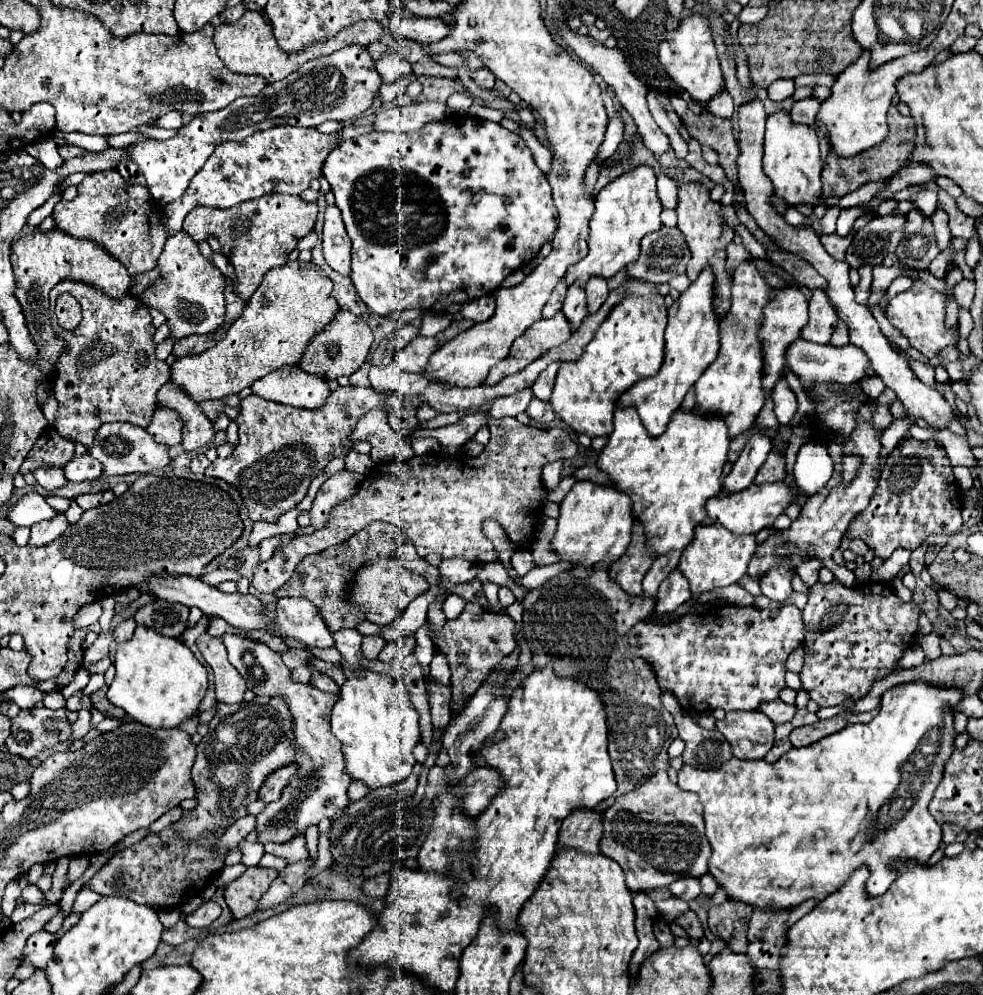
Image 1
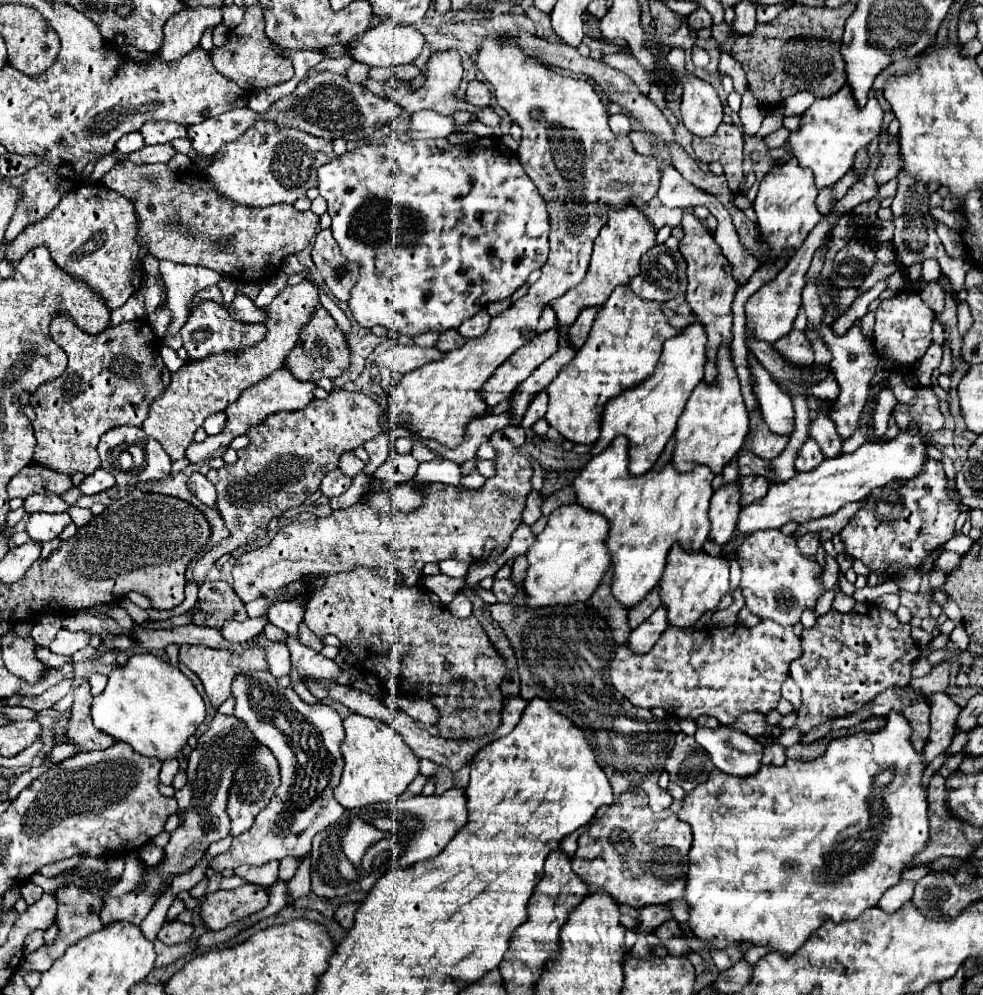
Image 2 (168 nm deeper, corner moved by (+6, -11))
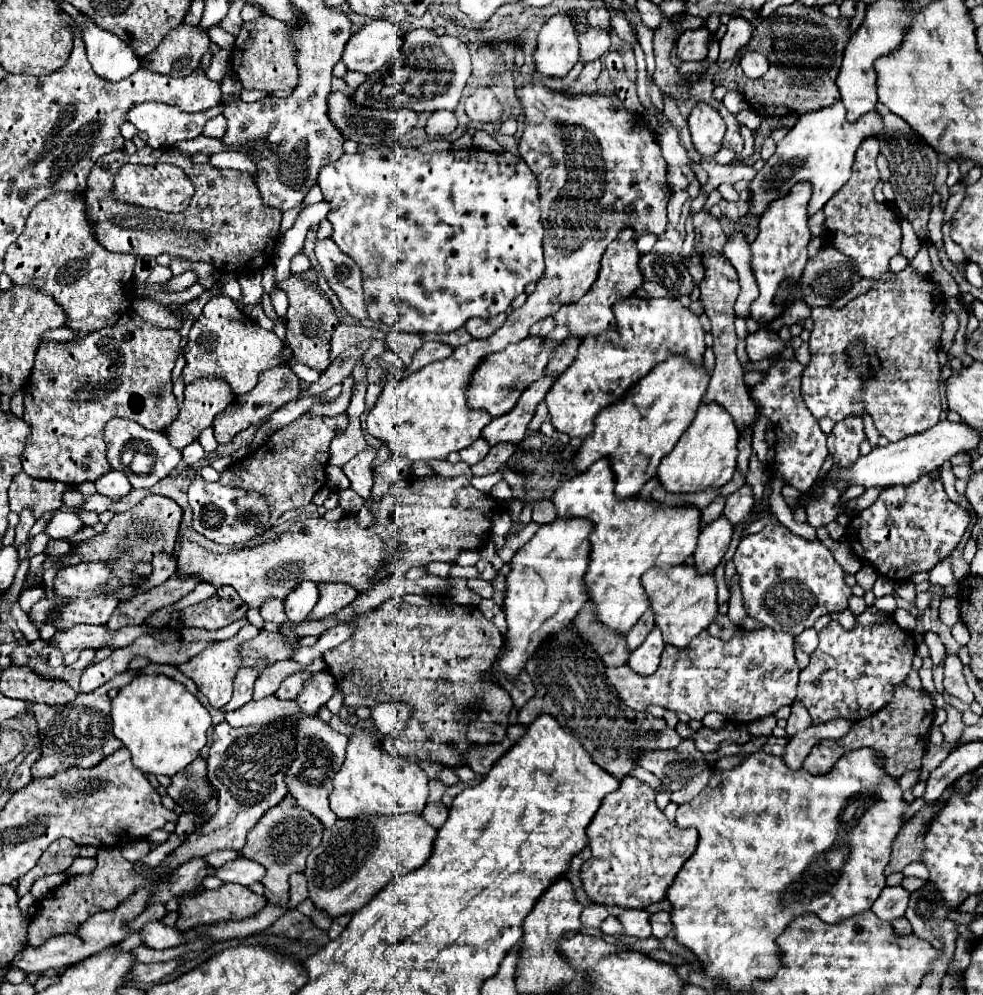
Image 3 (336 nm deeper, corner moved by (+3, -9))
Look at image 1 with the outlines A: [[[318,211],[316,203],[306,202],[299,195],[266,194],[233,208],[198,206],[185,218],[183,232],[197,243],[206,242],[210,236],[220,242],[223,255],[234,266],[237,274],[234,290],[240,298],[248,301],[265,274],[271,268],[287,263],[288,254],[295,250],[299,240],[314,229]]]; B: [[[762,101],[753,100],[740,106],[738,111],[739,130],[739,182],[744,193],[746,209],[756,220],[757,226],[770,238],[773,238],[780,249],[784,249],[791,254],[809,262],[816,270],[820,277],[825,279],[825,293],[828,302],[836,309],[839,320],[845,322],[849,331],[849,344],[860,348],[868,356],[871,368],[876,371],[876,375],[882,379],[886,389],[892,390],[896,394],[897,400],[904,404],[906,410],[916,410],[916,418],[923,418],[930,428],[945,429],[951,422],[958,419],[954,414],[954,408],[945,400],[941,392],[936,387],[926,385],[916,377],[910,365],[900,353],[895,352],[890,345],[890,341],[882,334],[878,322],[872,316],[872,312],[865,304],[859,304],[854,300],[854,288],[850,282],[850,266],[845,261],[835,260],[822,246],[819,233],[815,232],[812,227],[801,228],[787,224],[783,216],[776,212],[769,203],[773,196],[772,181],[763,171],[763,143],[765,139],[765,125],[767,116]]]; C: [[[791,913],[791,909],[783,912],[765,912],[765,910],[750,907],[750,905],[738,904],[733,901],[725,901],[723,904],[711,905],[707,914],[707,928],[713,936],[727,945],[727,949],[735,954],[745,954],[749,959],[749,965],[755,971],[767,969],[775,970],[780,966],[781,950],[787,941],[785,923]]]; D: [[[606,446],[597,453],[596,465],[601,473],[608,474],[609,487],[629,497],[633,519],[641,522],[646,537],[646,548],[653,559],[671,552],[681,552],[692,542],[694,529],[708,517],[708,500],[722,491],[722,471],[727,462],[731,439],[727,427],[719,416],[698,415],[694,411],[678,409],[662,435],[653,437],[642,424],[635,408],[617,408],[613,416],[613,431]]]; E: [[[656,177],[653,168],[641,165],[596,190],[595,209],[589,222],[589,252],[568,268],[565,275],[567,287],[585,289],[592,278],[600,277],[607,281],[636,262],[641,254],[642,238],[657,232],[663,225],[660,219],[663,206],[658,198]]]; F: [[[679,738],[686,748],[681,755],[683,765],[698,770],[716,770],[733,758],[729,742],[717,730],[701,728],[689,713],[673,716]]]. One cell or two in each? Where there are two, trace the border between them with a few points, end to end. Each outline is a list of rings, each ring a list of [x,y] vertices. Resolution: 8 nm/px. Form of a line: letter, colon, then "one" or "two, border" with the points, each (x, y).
A: one
B: one
C: two, border (754, 908), (747, 924), (747, 947), (744, 951), (745, 953)
D: one
E: one
F: one

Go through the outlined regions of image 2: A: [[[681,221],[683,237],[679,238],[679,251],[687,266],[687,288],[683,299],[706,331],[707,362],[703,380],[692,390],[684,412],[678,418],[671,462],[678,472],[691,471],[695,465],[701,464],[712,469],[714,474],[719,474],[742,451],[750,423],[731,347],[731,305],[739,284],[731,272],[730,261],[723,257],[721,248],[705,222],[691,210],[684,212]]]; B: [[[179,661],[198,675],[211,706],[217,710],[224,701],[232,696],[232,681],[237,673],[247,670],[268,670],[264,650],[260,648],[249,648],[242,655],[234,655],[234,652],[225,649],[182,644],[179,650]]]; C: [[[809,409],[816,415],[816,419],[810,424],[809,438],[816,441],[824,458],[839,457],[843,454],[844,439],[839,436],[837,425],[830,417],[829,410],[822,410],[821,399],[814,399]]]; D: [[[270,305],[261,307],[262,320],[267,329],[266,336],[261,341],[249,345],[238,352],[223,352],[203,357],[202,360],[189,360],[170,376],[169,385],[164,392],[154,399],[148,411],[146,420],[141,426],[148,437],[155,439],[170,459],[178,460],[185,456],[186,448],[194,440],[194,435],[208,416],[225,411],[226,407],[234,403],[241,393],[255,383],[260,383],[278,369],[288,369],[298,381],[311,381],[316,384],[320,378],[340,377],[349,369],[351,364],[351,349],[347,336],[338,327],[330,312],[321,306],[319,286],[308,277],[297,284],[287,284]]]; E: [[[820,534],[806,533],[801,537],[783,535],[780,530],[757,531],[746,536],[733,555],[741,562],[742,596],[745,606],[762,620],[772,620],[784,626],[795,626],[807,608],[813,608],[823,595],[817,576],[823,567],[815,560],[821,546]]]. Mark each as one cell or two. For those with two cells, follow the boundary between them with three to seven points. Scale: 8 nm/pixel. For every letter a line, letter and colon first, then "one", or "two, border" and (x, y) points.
A: two, border (730, 344), (722, 343), (718, 347), (715, 360), (716, 376), (711, 381), (703, 380)
B: one
C: one
D: two, border (320, 306), (314, 310), (286, 355), (285, 367)
E: two, border (797, 537), (797, 548), (805, 556), (814, 558)

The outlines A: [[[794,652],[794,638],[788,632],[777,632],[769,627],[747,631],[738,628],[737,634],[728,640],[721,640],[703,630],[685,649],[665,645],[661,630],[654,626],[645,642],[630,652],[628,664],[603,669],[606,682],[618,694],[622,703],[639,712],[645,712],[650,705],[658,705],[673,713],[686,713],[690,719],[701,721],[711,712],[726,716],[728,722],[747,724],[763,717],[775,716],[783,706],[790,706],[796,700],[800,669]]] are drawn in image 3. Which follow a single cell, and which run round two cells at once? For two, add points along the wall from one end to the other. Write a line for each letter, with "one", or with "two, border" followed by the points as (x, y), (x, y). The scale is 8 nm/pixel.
A: two, border (666, 645), (660, 656), (658, 667), (649, 675), (636, 673), (628, 664)

